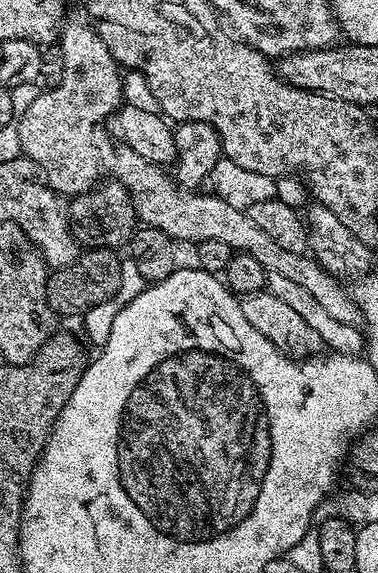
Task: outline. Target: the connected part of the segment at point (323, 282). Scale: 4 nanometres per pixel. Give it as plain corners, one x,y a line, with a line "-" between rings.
68,18
61,27
58,47
64,63
64,77
58,86
41,91
30,108
19,117
21,153
35,161
43,161
53,184
62,190
65,198
85,195
105,178
112,177
115,183
123,184
141,225
162,230
174,242
189,240
192,246
210,238
226,242
226,246
236,252
245,252
250,258
262,262
265,273
283,274
298,282
298,286
304,287
326,314
338,322
359,325
362,320
360,307
353,302
349,289
343,288
345,285
319,261
308,254
299,256
290,254
290,250
282,250
278,242
273,242
263,230
254,226
254,222
250,222
247,211
230,206
230,202
215,194
203,196
203,191
181,188
169,173
168,176
164,173
167,171
161,165
151,164
142,158
142,154
134,154
128,144
114,139
108,123
122,104
121,69
110,50
106,50
95,27
84,20

